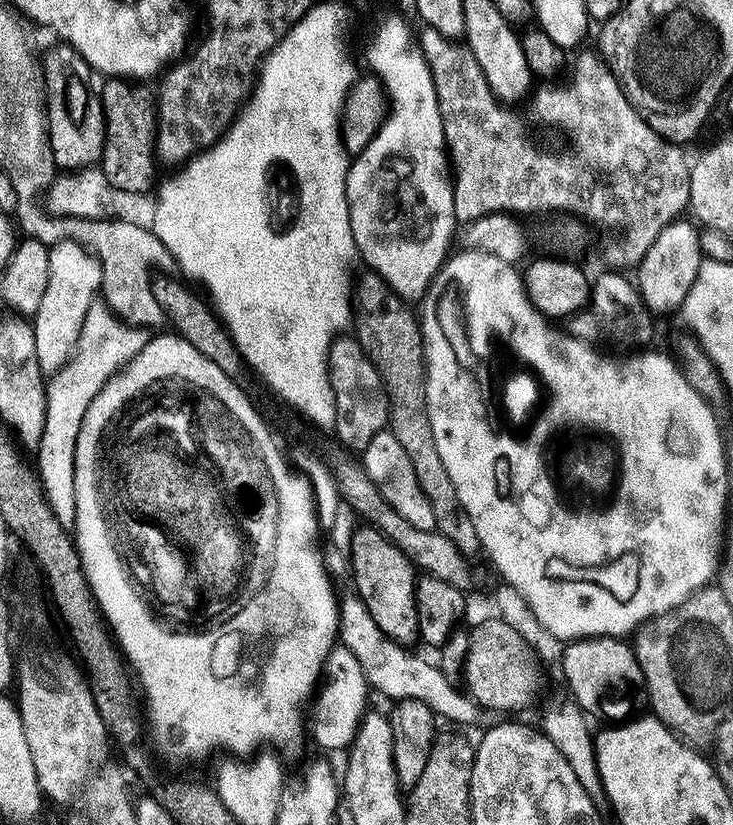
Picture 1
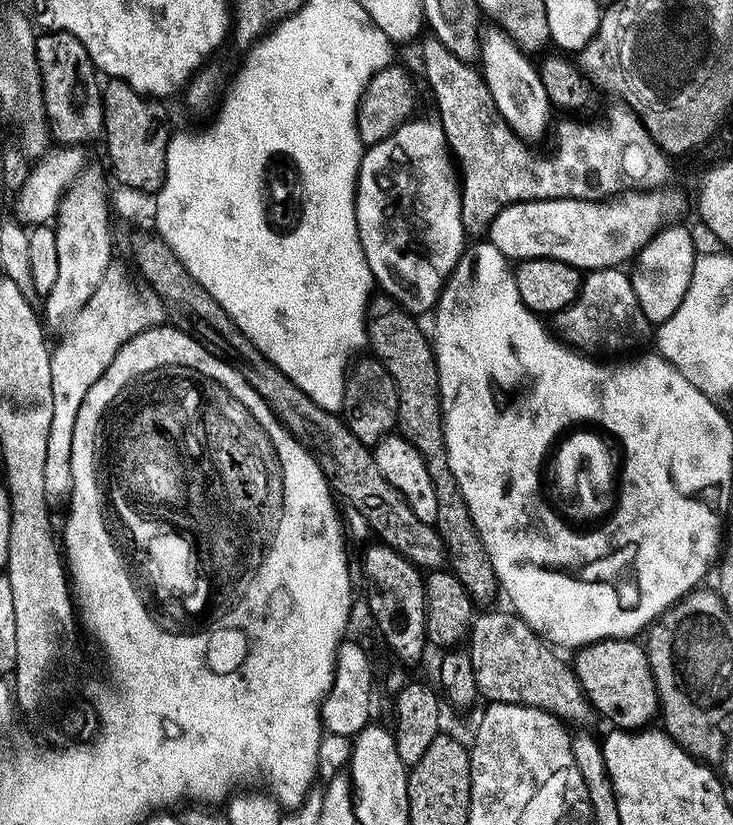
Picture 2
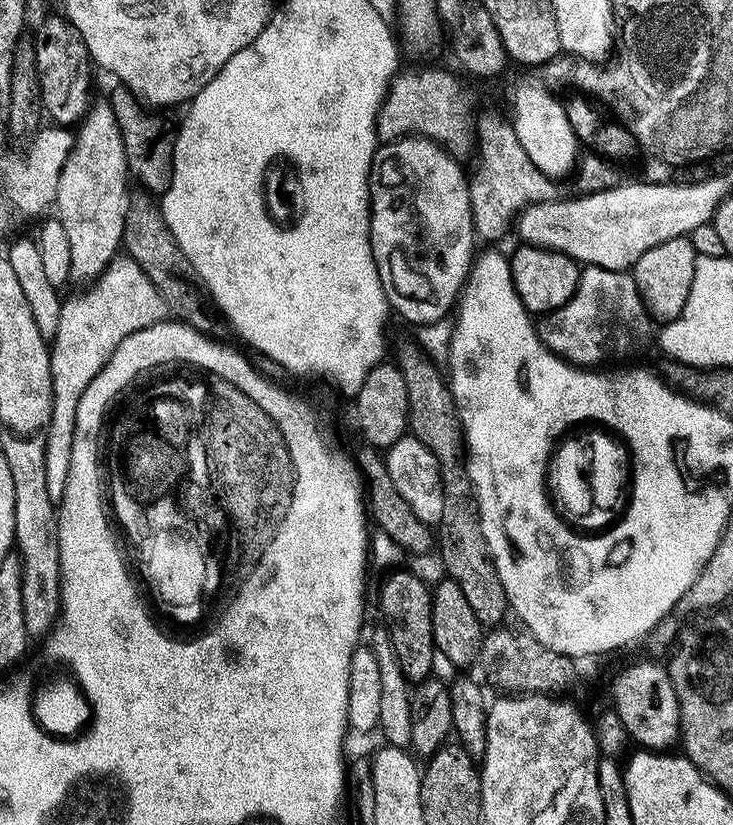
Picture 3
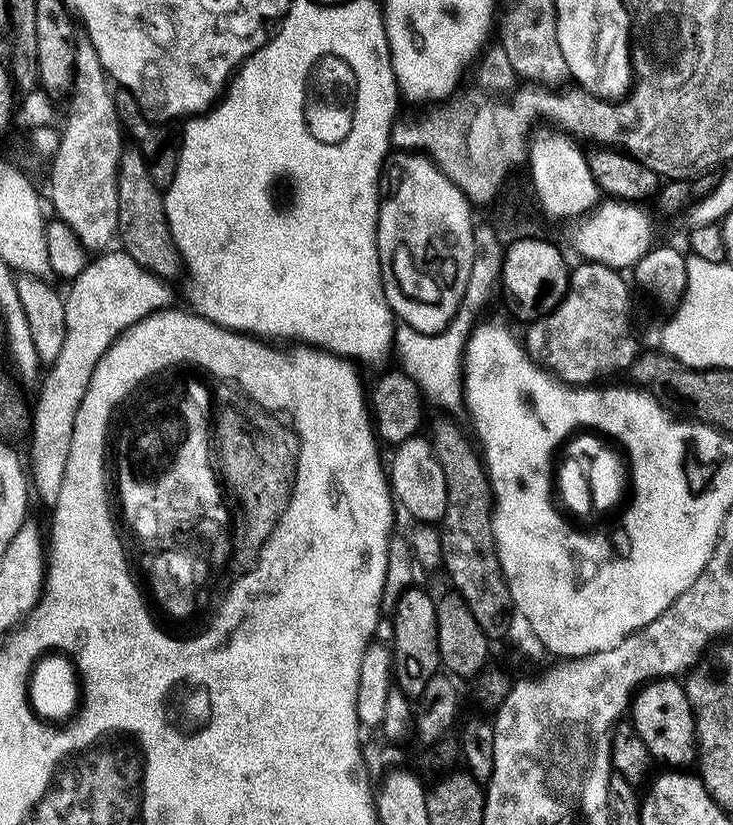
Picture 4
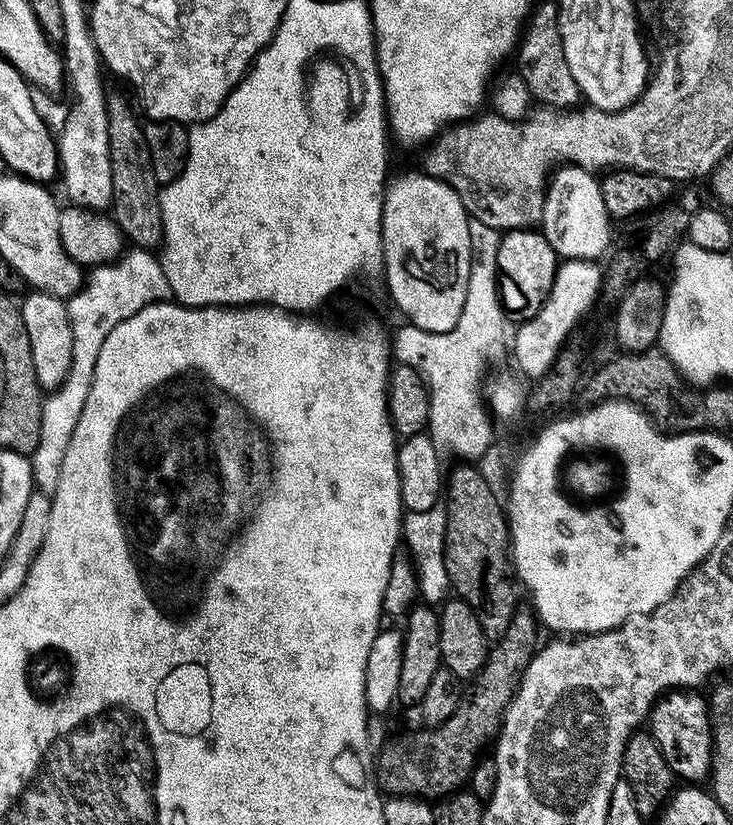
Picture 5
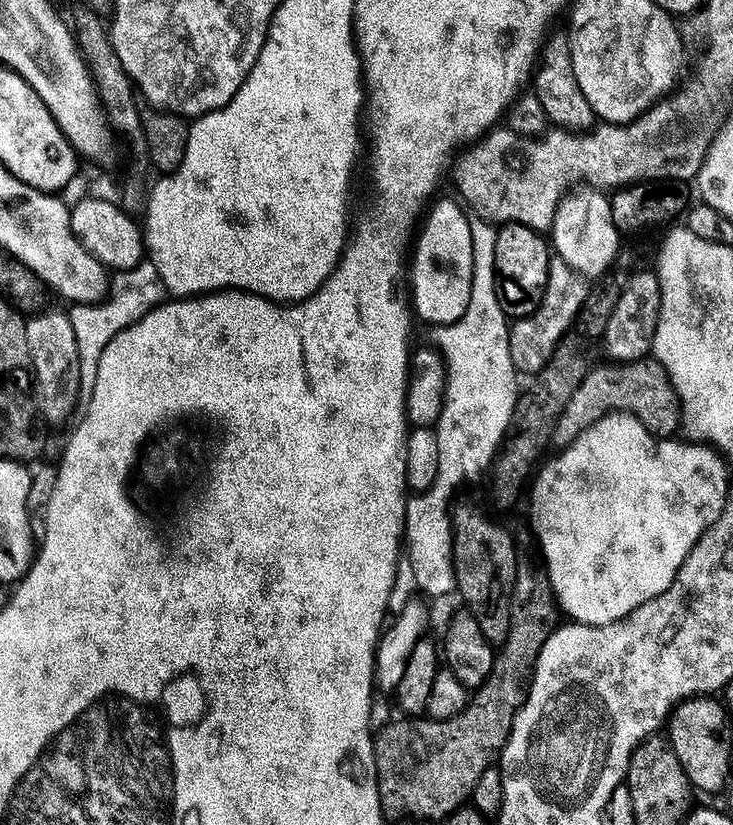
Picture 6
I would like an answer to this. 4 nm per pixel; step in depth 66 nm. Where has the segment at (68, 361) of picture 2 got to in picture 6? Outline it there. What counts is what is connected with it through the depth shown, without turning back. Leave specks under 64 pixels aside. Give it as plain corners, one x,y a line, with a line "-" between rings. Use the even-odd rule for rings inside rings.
144,258
133,269
117,271
110,280
110,291
99,303
73,303
67,309
67,316
74,328
77,339
78,366
80,367
80,385
84,390
91,390
98,374
98,358
102,350
122,330
138,323
151,308
165,303
166,289
158,270
154,270
151,260

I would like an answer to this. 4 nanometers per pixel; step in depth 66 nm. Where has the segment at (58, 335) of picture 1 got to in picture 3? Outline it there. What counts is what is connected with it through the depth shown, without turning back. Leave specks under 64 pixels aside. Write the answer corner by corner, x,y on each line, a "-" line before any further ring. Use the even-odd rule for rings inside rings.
104,100
97,104
95,101
78,125
72,153
61,171
54,211
62,222
62,230
66,230
66,242
70,246
68,274
73,281
95,280
121,251
130,182
124,138
118,112

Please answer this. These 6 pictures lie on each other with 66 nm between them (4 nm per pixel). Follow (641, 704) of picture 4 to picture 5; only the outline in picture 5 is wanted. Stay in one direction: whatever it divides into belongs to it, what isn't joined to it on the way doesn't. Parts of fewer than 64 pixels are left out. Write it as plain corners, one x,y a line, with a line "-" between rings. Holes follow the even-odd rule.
696,690
666,692
652,707
652,714
646,721
670,770
684,782
707,781
712,770
712,714
708,710
707,699
700,694

